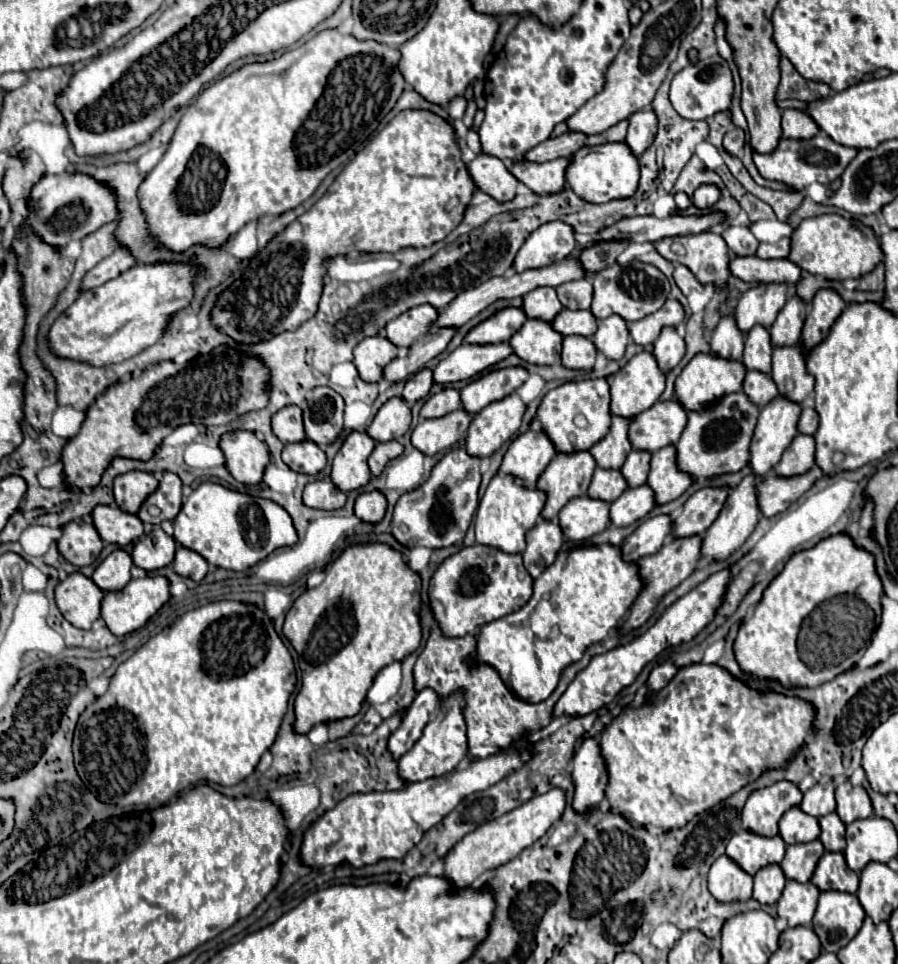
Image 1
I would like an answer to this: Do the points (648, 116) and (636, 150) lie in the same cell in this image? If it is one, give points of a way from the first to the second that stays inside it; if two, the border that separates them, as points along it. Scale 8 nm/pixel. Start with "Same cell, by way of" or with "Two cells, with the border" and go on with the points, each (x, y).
Same cell, by way of (641, 128), (639, 138)

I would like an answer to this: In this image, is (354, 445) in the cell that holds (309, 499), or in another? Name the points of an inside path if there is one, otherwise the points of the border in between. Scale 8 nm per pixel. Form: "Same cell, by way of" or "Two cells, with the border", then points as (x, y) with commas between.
Two cells, with the border (328, 478), (329, 480), (332, 480), (332, 483), (334, 483), (334, 485), (338, 487), (340, 491), (343, 491), (346, 494)

